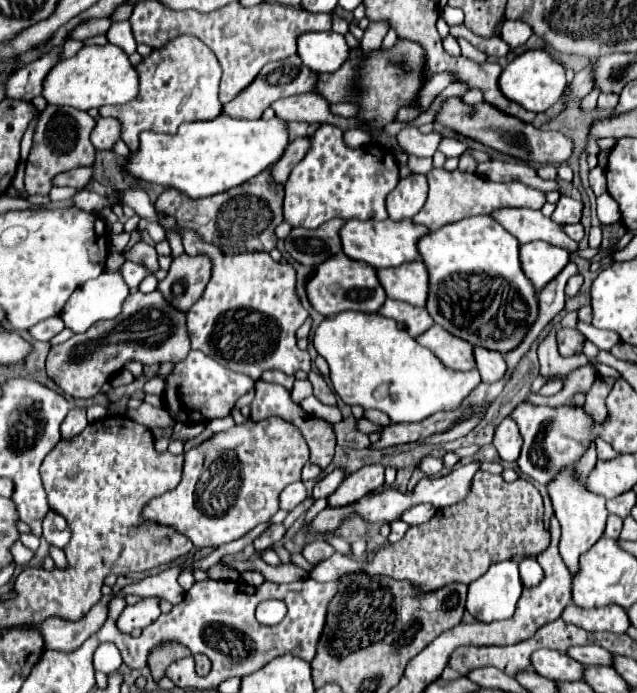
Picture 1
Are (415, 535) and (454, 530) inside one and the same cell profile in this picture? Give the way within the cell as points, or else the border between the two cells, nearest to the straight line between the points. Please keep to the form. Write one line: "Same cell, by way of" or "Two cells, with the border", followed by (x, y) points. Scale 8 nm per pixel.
Same cell, by way of (433, 535)

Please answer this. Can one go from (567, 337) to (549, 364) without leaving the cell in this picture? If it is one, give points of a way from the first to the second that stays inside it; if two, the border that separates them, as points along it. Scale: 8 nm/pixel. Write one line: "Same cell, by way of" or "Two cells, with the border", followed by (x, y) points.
Two cells, with the border (556, 328), (557, 347), (562, 356), (570, 357), (578, 354), (583, 354)

